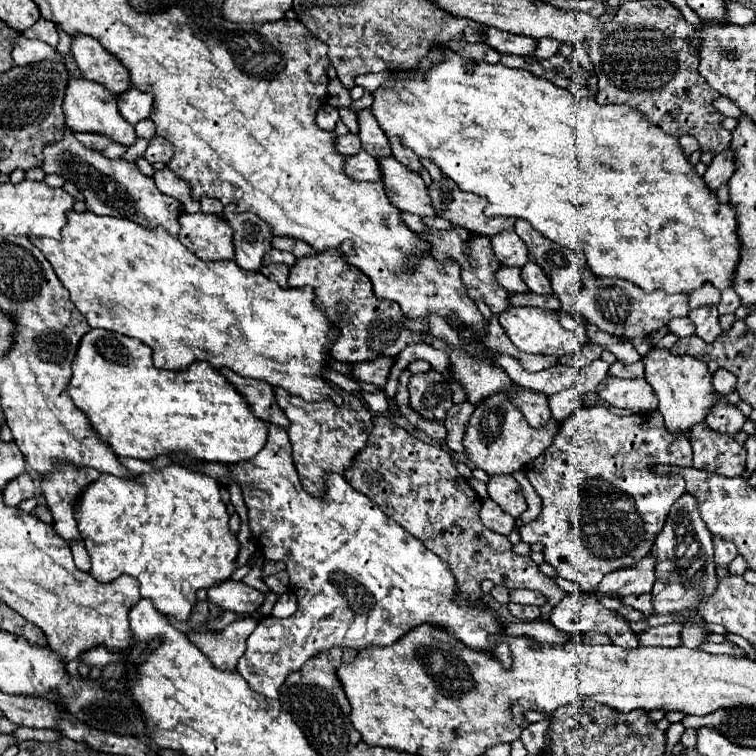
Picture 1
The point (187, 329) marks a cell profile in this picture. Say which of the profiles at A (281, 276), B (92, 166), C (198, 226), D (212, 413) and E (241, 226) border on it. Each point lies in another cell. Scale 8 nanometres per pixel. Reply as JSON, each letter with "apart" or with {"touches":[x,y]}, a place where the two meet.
{"A":{"touches":[272,280]},"B":{"touches":[134,221]},"C":{"touches":[199,256]},"D":{"touches":[151,351]},"E":{"touches":[243,267]}}

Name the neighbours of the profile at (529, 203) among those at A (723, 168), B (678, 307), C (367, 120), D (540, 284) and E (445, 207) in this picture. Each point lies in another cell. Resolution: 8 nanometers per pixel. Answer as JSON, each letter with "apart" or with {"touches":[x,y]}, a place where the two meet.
{"A":{"touches":[707,187]},"B":{"touches":[563,246]},"C":{"touches":[377,123]},"D":"apart","E":{"touches":[481,196]}}

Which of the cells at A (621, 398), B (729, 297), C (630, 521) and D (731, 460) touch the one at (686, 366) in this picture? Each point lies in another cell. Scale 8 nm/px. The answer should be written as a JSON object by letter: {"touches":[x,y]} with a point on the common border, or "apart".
{"A":{"touches":[652,391]},"B":"apart","C":{"touches":[667,427]},"D":{"touches":[694,424]}}

